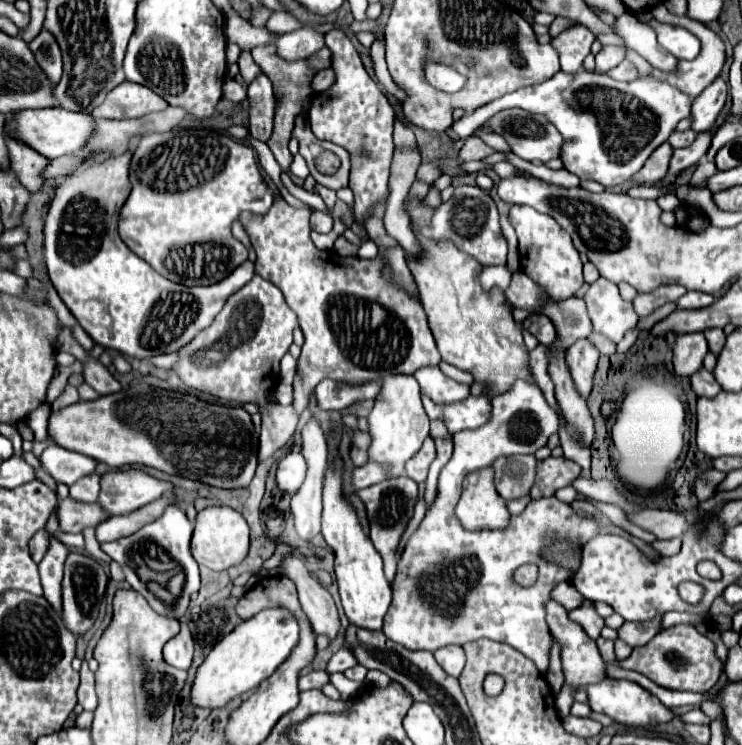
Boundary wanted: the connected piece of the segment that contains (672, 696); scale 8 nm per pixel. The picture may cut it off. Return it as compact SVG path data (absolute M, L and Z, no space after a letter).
M652 683L650 693L656 695L666 707L674 709L674 707L682 707L682 705L700 705L706 697L700 693L690 693L690 691L668 691L658 687L656 683Z

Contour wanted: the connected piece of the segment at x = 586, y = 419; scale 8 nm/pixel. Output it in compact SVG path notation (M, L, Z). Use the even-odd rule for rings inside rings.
M560 353L560 357L548 365L548 373L556 385L556 401L560 413L564 415L568 425L574 425L580 431L582 441L590 445L594 439L594 423L584 399L574 389L568 367L564 365L564 353Z

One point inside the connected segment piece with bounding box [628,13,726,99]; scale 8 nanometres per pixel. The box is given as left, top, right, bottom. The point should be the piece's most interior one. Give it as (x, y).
(691, 77)

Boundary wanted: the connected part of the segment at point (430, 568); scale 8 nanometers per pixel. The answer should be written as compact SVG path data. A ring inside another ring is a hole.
M518 379L506 393L492 397L492 419L486 425L454 435L454 455L440 471L438 497L398 559L398 571L392 581L394 599L384 617L384 635L390 641L410 651L436 651L444 645L464 645L488 637L508 643L530 657L538 671L544 673L548 669L554 641L544 621L542 603L550 599L556 583L570 581L574 575L544 561L540 551L546 537L554 533L584 545L596 535L596 525L574 515L556 497L544 497L530 501L522 515L510 519L504 531L472 533L462 529L454 517L454 507L462 479L468 473L490 465L500 455L536 453L556 431L558 415L546 403L540 387L532 381ZM526 563L538 565L538 579L532 587L522 587L514 581L516 569Z

